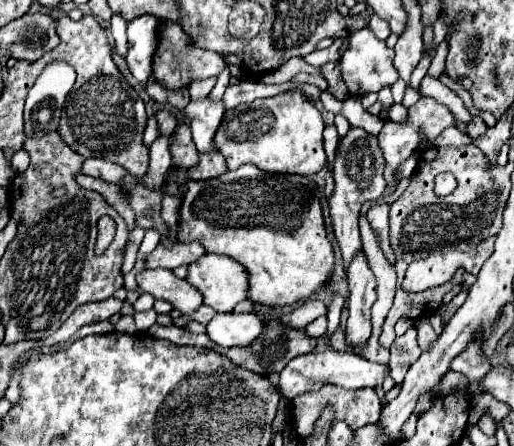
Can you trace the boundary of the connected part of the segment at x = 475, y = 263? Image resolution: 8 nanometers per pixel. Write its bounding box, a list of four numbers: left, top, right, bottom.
[403,238,495,294]

